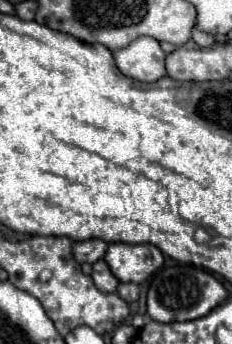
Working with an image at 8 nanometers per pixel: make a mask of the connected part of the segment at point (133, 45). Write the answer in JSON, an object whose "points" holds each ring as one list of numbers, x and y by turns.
{"points":[[137,37,125,49,113,53,117,69,131,79,153,83,167,75,165,53,153,37]]}

